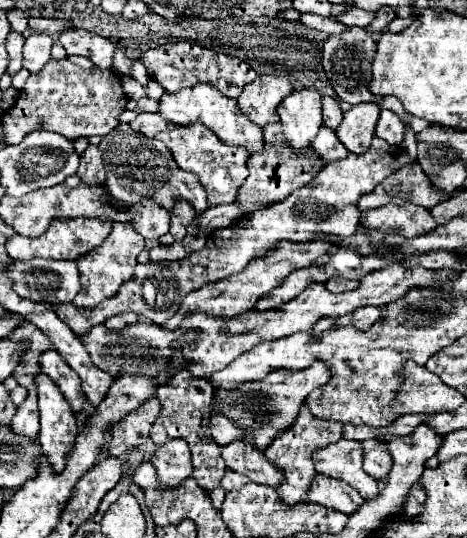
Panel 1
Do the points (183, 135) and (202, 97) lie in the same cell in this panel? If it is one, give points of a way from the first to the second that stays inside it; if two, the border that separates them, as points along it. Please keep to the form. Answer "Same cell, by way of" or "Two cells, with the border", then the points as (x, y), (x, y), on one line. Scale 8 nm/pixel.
Two cells, with the border (158, 113), (164, 120), (174, 124), (190, 125), (197, 120), (202, 121), (210, 130), (214, 131), (214, 134), (224, 144), (243, 146), (250, 154)

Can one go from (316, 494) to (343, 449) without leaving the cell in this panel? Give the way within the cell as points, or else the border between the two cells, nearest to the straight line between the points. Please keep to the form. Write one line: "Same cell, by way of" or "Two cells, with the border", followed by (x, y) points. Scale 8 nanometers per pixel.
Two cells, with the border (317, 473), (343, 480), (352, 488), (355, 488), (362, 495), (362, 498), (365, 499)

